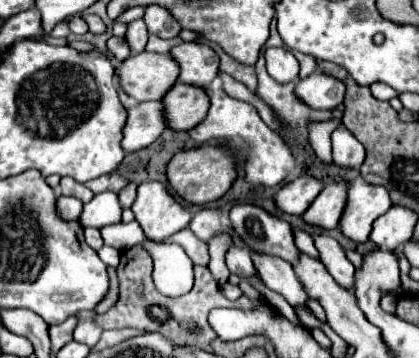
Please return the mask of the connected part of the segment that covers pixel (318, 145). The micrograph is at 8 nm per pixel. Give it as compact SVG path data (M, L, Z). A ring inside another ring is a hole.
M334 118L330 122L310 124L310 144L324 164L334 164L330 156L330 132L334 132L334 128L338 128L338 120Z

